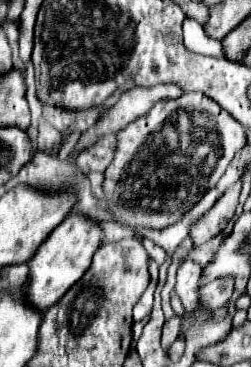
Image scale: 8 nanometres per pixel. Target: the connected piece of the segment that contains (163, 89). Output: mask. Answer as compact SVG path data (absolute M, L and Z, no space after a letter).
M160 84L154 88L134 88L130 92L124 92L116 108L112 108L104 120L100 120L96 126L82 134L76 152L88 148L102 134L122 130L122 126L128 126L128 122L134 122L136 118L146 114L156 102L166 98L180 98L182 94L184 92L176 84Z

